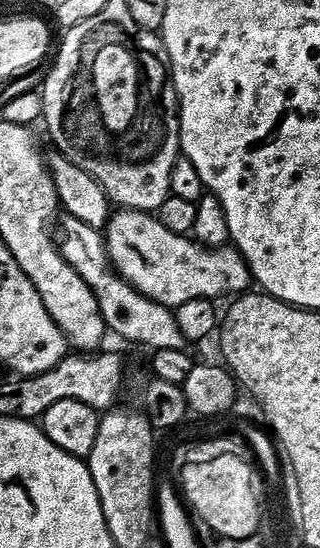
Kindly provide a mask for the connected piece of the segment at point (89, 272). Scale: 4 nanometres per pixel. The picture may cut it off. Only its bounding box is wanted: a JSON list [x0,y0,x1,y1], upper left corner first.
[57,213,185,351]

